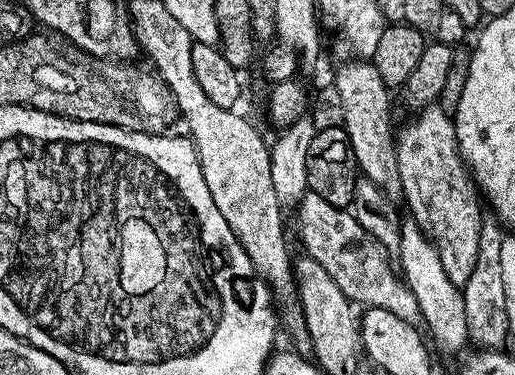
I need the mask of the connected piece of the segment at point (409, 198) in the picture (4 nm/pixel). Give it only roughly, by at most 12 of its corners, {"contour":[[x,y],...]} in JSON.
{"contour":[[419,109],[396,134],[404,206],[461,288],[484,206],[453,117]]}

